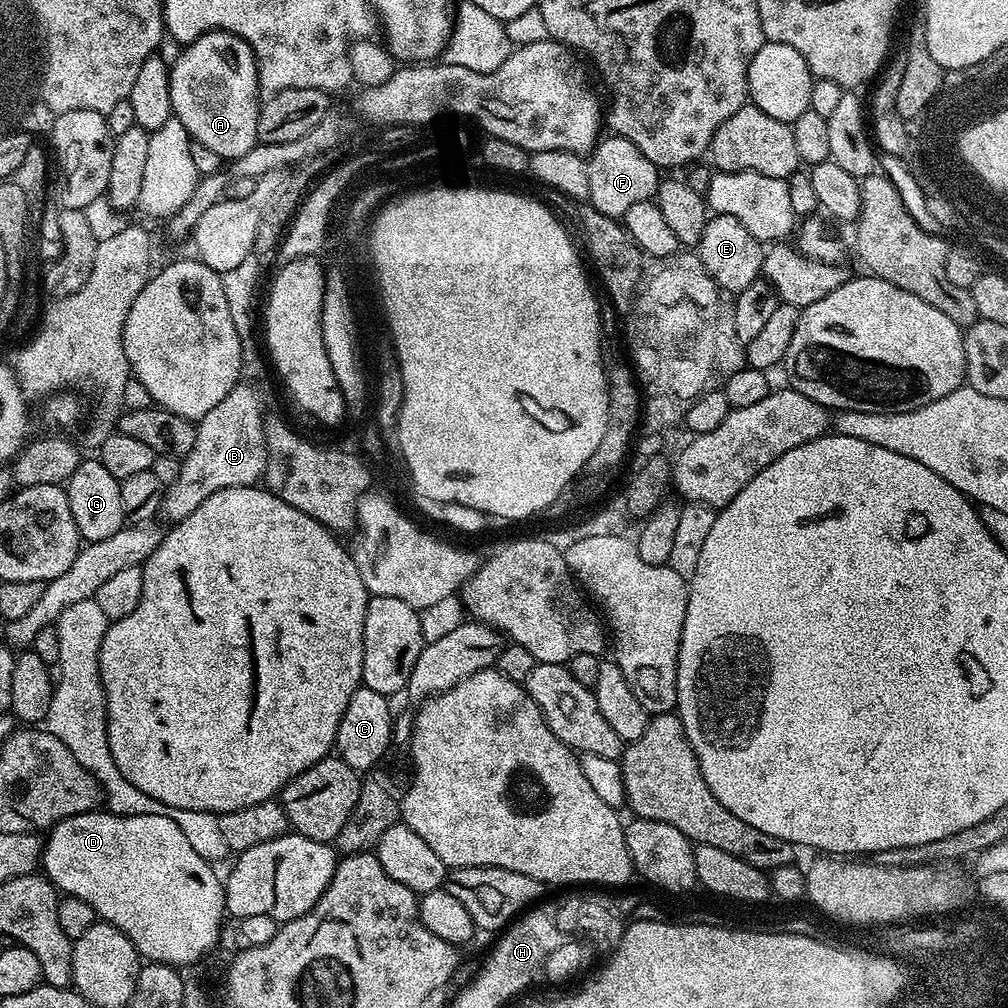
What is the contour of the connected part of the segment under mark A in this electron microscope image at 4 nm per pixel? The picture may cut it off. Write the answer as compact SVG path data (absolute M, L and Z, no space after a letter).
M213 30L183 45L168 74L175 119L186 126L193 141L202 143L225 161L246 154L258 143L258 114L262 103L256 55L232 32Z

